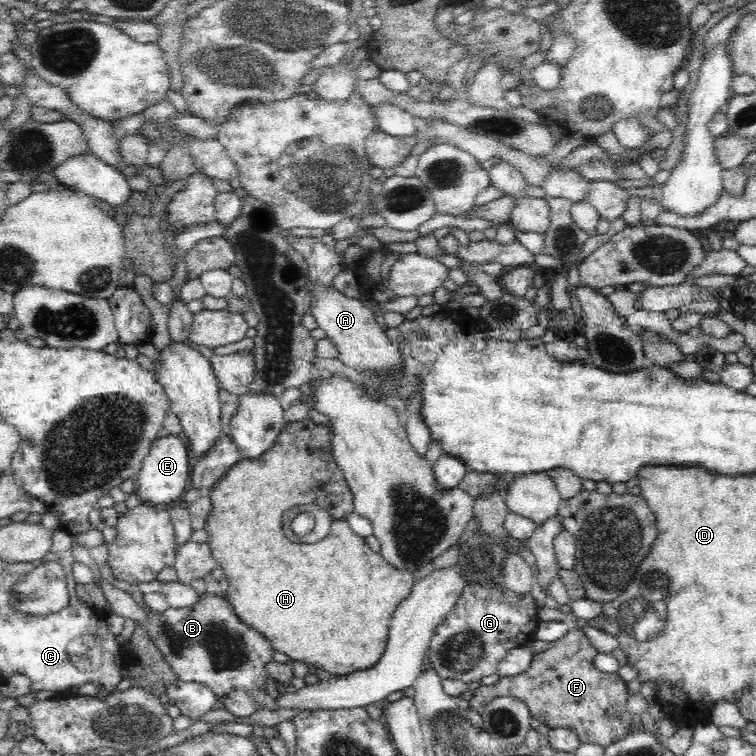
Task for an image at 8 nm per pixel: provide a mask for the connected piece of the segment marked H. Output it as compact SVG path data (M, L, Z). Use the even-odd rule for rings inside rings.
M310 418L294 423L287 421L272 448L269 448L262 456L258 456L257 459L241 458L212 486L208 495L211 498L212 510L205 524L205 530L209 536L207 543L217 564L221 566L228 579L227 601L231 605L233 612L242 620L242 623L250 626L254 631L260 632L267 640L270 640L275 651L283 652L294 661L315 665L318 669L329 672L330 675L348 676L352 672L374 668L374 664L378 664L378 660L381 660L384 651L386 651L390 622L392 622L398 606L411 594L413 583L415 582L414 573L400 571L392 567L382 558L380 553L372 551L372 548L364 541L365 538L358 536L352 531L350 525L346 523L344 516L354 511L353 492L346 482L343 470L334 460L329 428L322 423L314 423ZM300 504L318 504L318 506L325 508L332 515L333 520L328 535L320 542L316 542L316 544L296 544L296 542L290 542L284 536L282 516L292 506Z

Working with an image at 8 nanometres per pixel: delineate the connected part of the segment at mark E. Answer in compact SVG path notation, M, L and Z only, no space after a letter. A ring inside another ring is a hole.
M180 434L158 437L150 445L140 472L134 480L133 493L140 502L164 506L180 500L184 496L190 478L190 457L185 440Z

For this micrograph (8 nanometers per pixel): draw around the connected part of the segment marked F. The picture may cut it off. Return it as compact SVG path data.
M566 634L556 642L548 643L546 650L537 653L532 658L532 664L528 670L516 677L500 677L500 680L492 686L480 686L468 694L469 706L481 714L481 710L493 698L509 696L522 700L527 704L530 714L541 724L546 724L550 729L570 728L579 737L581 744L598 744L604 748L624 740L630 736L632 728L632 713L628 711L627 700L629 693L627 683L618 674L603 673L601 666L597 665L600 653L588 640L588 636L574 636Z

